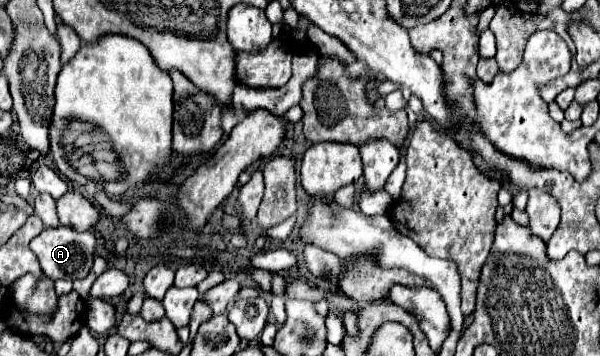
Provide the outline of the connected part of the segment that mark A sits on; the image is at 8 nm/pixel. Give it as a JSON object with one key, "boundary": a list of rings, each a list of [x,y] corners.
{"boundary":[[[57,226],[57,228],[45,228],[39,236],[35,236],[29,244],[33,254],[39,260],[41,272],[53,280],[67,278],[67,280],[77,280],[85,278],[93,266],[93,254],[95,254],[95,236],[91,232],[77,232],[67,226]]]}

